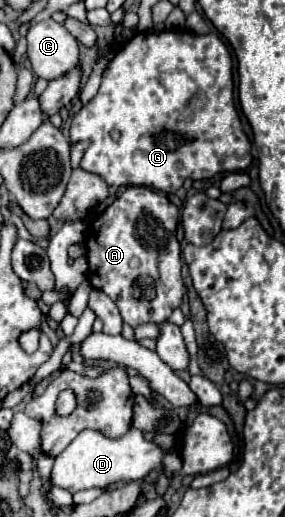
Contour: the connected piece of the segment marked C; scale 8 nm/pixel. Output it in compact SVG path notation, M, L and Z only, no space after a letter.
M54 19L30 25L26 33L32 71L44 79L56 79L78 63L78 41Z

